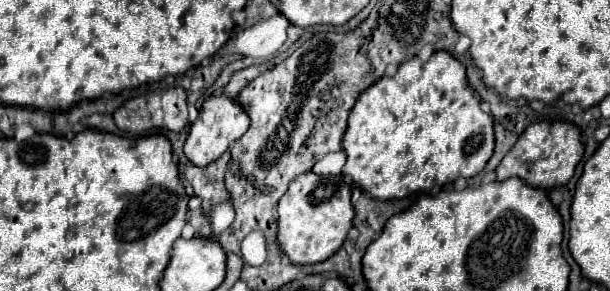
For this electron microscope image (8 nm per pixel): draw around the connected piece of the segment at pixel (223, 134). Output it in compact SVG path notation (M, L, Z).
M211 94L205 98L199 118L193 122L189 130L189 138L185 142L185 156L197 166L209 164L211 160L217 160L235 140L239 140L247 132L249 124L251 118L237 100L229 98L227 94Z

